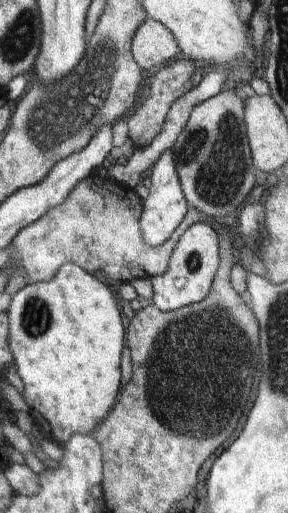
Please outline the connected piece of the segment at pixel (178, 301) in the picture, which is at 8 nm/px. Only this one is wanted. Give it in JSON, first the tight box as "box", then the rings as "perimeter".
{"box":[150,223,218,311],"perimeter":[[[207,223],[192,224],[176,240],[165,272],[150,278],[152,307],[160,311],[174,311],[185,305],[198,303],[212,288],[212,280],[216,275],[218,264],[216,232]]]}

